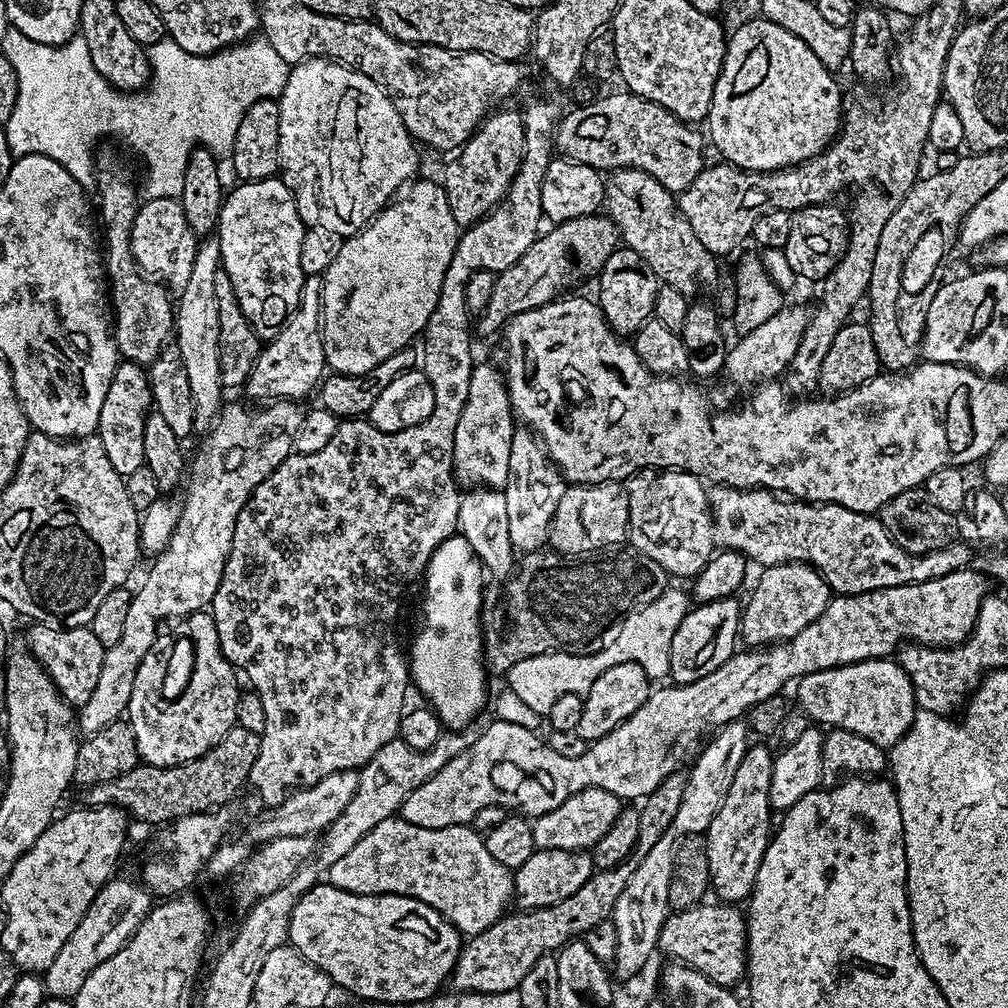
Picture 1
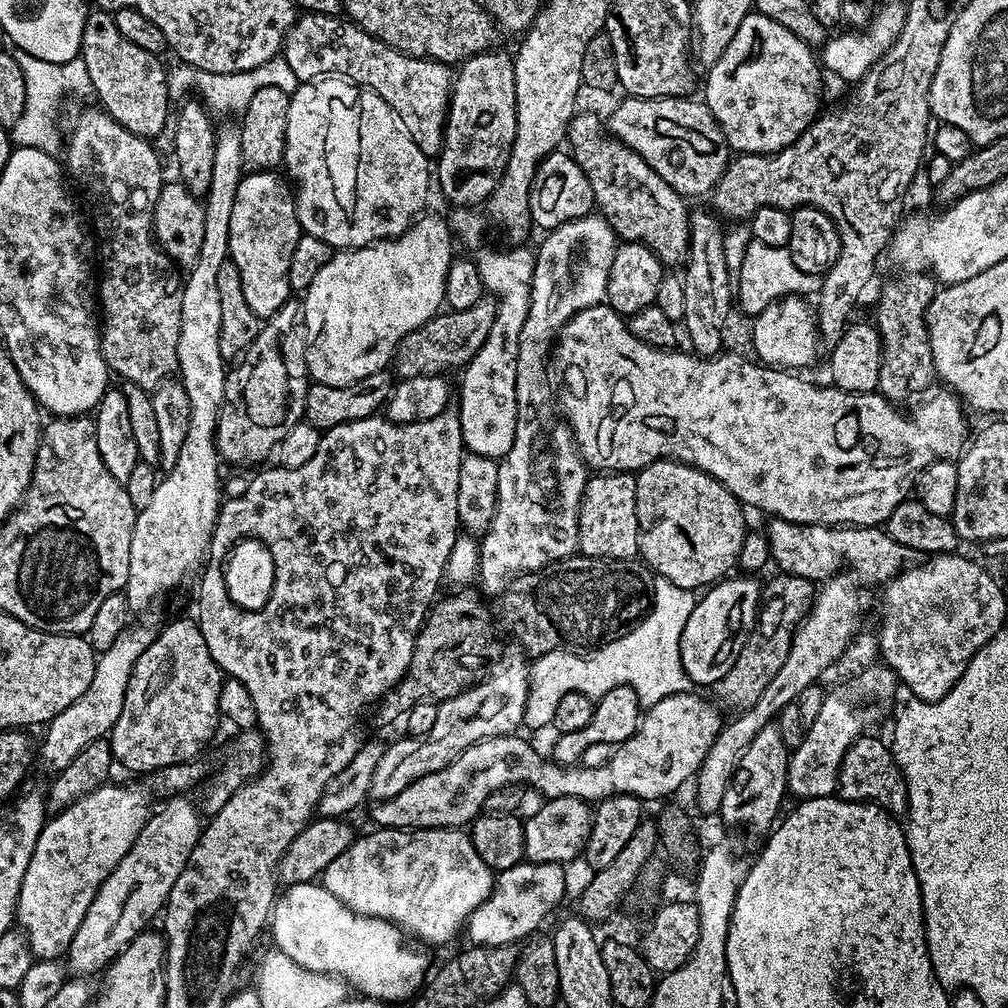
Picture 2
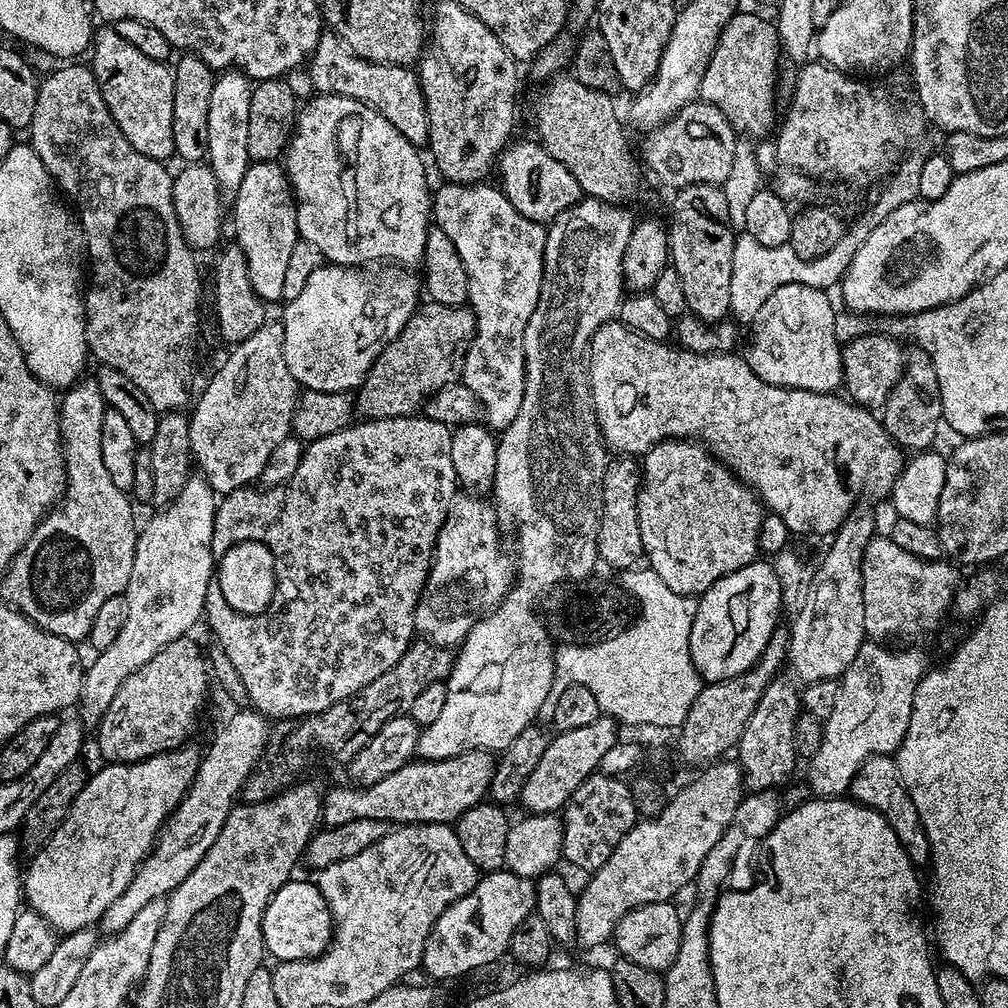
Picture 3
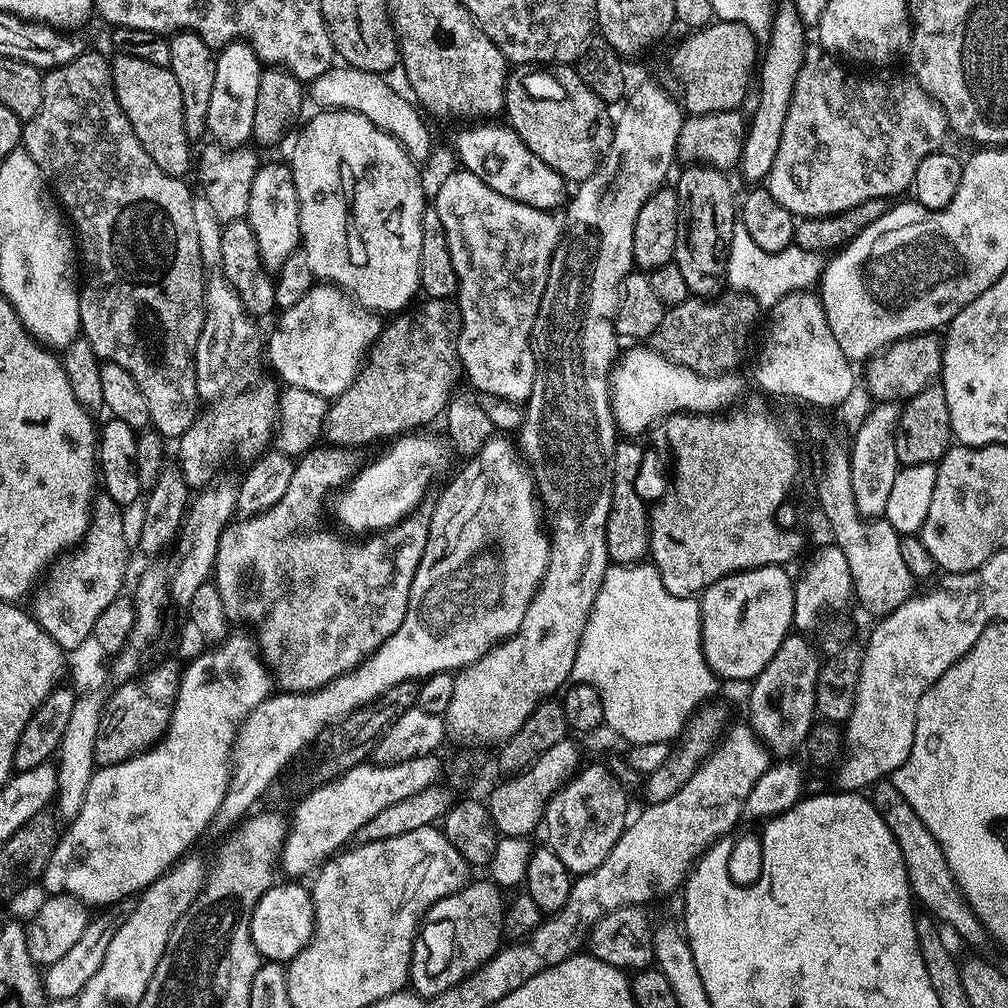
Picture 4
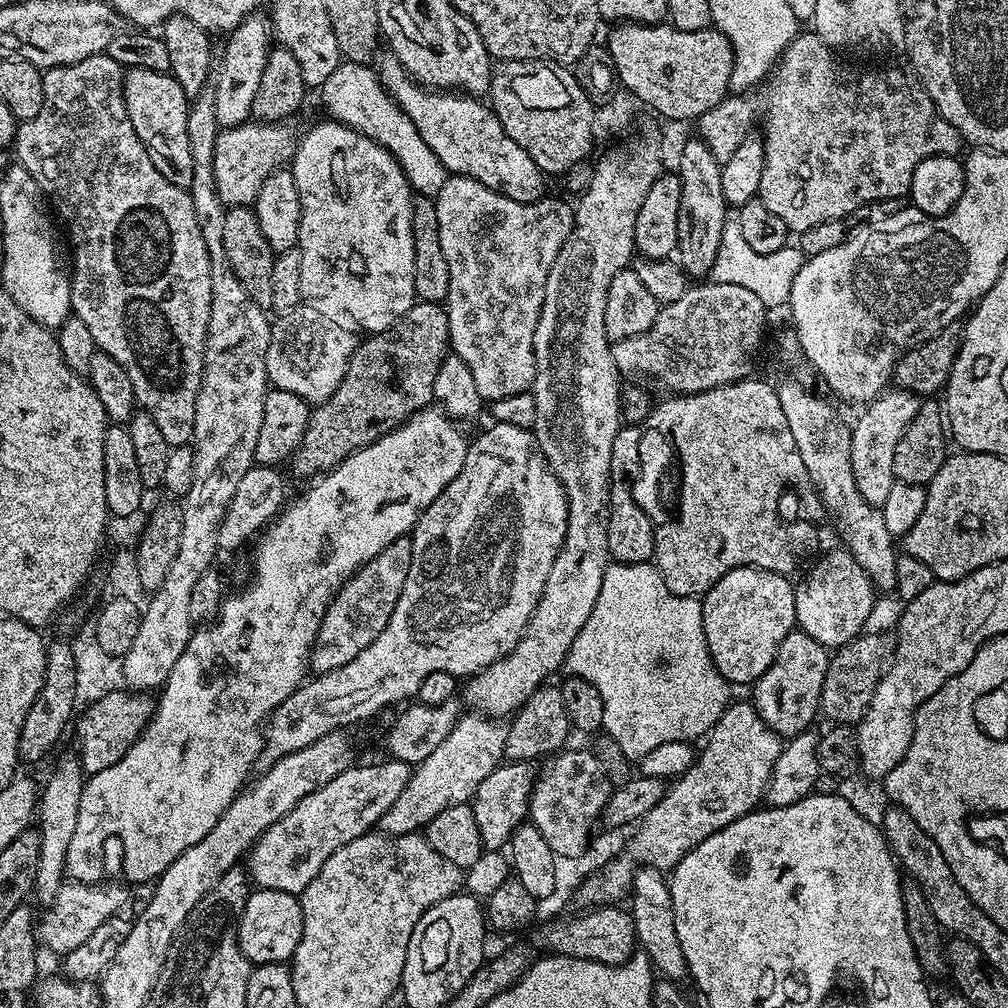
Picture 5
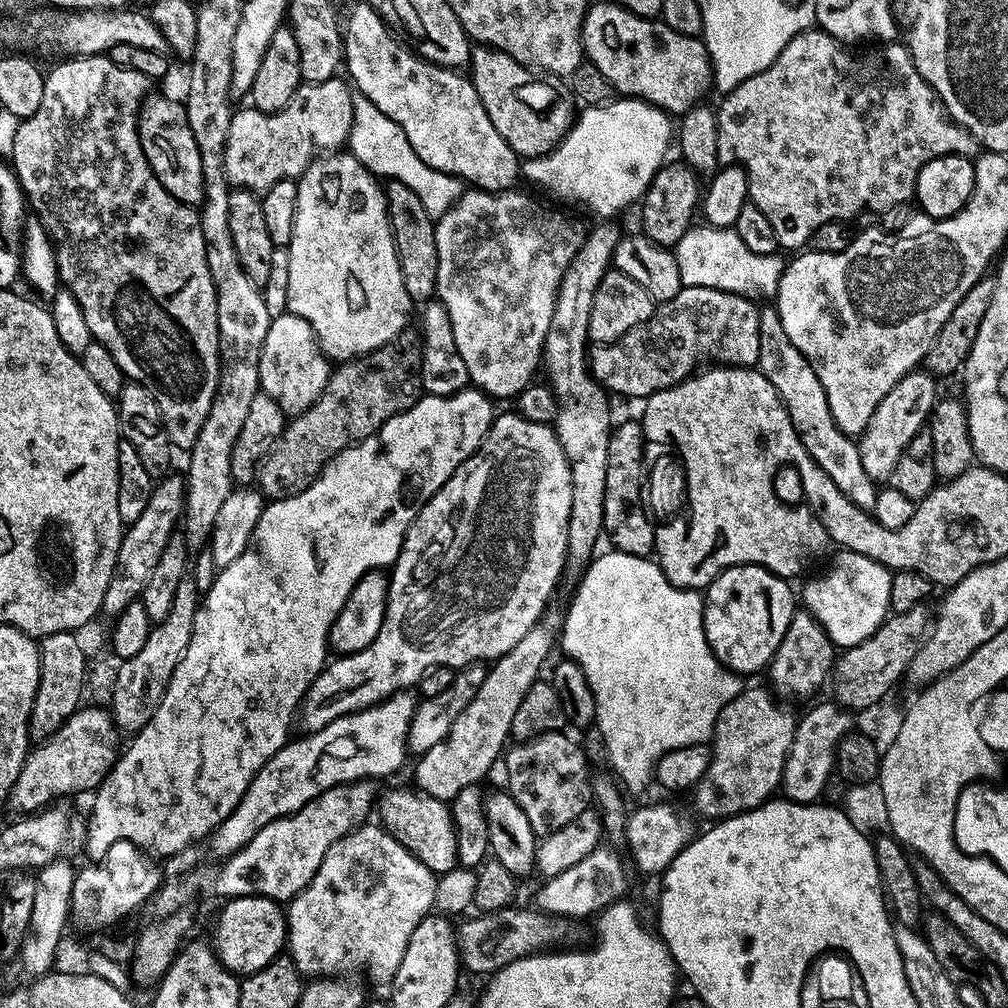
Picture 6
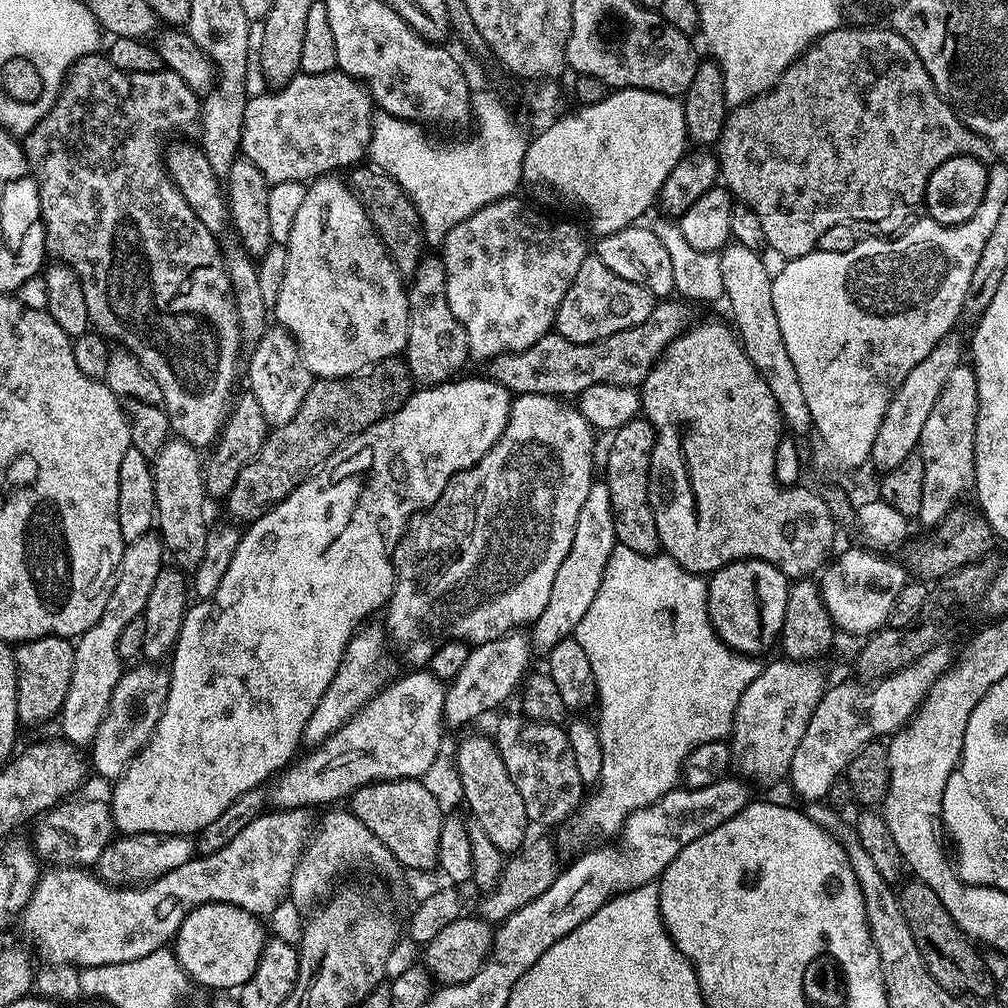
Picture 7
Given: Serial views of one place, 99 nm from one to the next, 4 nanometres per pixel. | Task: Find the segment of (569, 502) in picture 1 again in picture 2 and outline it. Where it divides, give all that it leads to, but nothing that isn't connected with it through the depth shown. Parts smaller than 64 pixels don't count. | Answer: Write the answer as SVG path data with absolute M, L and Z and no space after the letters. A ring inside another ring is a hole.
M606 472L589 475L578 514L579 551L586 556L603 556L606 560L631 560L640 550L640 531L636 513L636 477L631 472Z

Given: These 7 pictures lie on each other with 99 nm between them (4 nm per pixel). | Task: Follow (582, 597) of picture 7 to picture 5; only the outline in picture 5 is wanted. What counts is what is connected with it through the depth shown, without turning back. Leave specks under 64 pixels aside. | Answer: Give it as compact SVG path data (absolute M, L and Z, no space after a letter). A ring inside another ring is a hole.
M484 714L461 715L450 734L446 734L442 746L438 746L438 750L413 771L410 782L406 782L406 790L398 794L398 802L382 814L379 831L385 836L411 836L427 829L430 821L442 814L442 810L469 803L478 786L486 782L486 774L499 768L505 759L507 732L507 727L499 719Z

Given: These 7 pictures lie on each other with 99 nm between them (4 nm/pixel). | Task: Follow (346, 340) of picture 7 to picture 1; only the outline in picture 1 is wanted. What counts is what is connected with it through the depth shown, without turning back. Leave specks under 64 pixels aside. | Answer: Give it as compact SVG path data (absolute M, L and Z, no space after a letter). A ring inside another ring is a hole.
M305 58L299 64L289 67L286 86L279 94L278 103L280 105L280 113L278 114L279 171L282 173L284 183L287 184L292 196L296 199L298 214L304 219L308 228L322 226L326 230L334 230L342 238L354 236L360 229L368 225L369 220L379 214L381 208L387 208L393 197L417 175L415 172L420 160L416 157L417 145L414 143L412 135L406 130L406 126L402 122L398 110L392 104L392 99L388 97L387 92L379 88L370 78L363 76L359 70L347 68L345 64L338 64L334 60Z

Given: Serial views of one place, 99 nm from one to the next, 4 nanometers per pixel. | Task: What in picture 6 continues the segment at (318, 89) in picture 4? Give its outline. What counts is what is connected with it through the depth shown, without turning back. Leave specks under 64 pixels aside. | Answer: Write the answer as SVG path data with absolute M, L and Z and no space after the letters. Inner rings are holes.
M357 95L352 105L354 106L354 122L347 142L352 155L371 169L377 177L391 178L410 186L410 190L414 190L414 194L422 198L422 206L426 206L426 210L433 218L438 218L443 212L450 211L462 195L460 177L439 172L426 162L422 162L422 158L414 154L414 146L410 146L410 138L406 138L402 126L386 118L386 114L382 114L382 110L378 110L378 106L370 102L370 98Z

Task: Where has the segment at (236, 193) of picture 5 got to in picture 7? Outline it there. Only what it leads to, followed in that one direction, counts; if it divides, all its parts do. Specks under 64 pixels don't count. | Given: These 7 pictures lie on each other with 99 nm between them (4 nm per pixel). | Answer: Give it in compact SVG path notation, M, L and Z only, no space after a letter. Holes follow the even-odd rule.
M333 70L317 76L295 76L284 88L265 91L265 96L253 95L244 111L242 142L243 159L254 162L267 178L269 185L278 182L311 181L335 173L336 168L351 169L365 159L372 137L374 101L367 88L359 80L353 80L345 72Z

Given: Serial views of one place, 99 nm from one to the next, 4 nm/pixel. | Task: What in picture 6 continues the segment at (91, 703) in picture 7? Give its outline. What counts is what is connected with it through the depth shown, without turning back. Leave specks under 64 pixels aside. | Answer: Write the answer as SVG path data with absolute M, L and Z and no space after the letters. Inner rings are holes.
M165 475L153 487L150 502L146 502L146 510L142 510L142 515L132 524L127 525L121 535L114 574L104 595L102 612L105 617L107 615L109 618L117 617L131 603L143 597L146 582L150 580L150 574L154 574L154 566L158 564L162 550L166 548L166 542L174 535L181 523L186 497L186 480L183 475L172 475Z

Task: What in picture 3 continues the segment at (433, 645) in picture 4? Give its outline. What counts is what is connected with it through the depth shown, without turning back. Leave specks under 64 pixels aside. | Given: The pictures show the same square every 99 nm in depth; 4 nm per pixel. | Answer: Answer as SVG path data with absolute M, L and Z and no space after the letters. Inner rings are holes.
M464 494L453 500L446 522L436 539L432 568L416 607L416 631L425 641L445 650L451 649L451 644L459 646L472 633L476 623L500 606L500 601L507 596L514 583L514 560L509 553L509 557L504 553L500 535L502 529L496 522L496 510L489 501L487 504L484 498L476 494ZM236 710L217 730L208 752L206 748L201 757L192 785L178 807L165 820L152 851L134 874L130 886L126 886L126 890L122 890L122 894L114 898L114 902L110 902L104 917L98 921L101 933L122 931L126 926L130 926L130 922L134 922L134 914L138 914L138 910L142 910L146 902L164 900L181 884L186 874L190 874L190 870L194 870L194 866L202 862L206 850L214 846L214 838L222 834L226 818L232 813L248 776L260 757L265 755L267 748L264 747L268 744L269 721L255 710L240 711L244 710Z

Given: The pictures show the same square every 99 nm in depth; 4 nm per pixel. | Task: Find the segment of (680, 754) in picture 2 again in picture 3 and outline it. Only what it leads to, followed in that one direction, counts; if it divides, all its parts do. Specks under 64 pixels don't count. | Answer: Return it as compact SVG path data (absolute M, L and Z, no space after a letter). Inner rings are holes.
M467 752L449 760L420 760L403 764L397 772L374 786L336 788L322 800L322 820L327 827L342 826L358 818L386 820L389 825L451 825L466 810L481 803L489 791L494 769L490 752Z

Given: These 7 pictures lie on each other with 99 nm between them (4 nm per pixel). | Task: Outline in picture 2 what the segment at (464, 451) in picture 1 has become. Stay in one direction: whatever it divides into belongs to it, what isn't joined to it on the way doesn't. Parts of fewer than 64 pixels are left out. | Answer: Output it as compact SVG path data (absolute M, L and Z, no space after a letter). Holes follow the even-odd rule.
M508 246L491 252L484 248L474 256L476 269L484 283L485 293L498 301L494 322L486 342L474 354L471 362L464 365L460 380L460 425L465 449L471 455L485 456L501 461L514 446L516 433L516 367L518 366L518 346L522 326L528 317L528 307L532 301L532 275L536 265L533 249L528 246Z

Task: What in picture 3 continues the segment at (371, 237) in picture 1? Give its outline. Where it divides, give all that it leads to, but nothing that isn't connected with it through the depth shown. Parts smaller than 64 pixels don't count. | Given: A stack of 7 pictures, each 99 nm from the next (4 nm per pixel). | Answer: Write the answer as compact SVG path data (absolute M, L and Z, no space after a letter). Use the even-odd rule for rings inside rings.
M325 263L306 282L306 287L298 293L298 298L287 301L283 306L284 317L284 357L290 374L294 374L297 385L304 390L323 392L347 392L359 389L366 374L374 366L378 354L404 329L404 323L418 311L418 301L422 296L422 284L417 273L392 266L381 276L367 276L367 271L356 266ZM384 299L388 308L368 308L371 300Z

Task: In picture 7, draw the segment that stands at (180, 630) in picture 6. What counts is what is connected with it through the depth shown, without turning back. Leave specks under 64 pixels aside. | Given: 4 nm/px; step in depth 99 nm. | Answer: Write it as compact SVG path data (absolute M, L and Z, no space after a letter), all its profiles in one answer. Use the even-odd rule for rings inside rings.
M140 662L129 670L121 671L118 686L114 686L110 706L106 710L106 718L102 726L98 726L98 734L92 739L90 745L90 764L96 767L96 772L100 776L105 776L108 782L114 782L128 769L128 763L148 745L152 739L156 724L162 718L164 713L164 703L168 697L168 687L172 681L169 669L167 667L159 668L161 665L156 662Z

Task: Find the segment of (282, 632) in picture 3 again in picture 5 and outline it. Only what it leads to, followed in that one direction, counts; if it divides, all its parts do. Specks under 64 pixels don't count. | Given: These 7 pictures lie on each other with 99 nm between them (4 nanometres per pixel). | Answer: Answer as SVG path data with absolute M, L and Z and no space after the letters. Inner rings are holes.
M408 536L398 538L361 566L337 590L330 606L324 611L320 629L316 631L316 644L312 648L310 661L313 673L329 672L338 666L346 666L346 662L358 658L358 654L362 654L362 650L366 650L366 646L370 646L370 642L374 642L374 638L386 630L394 614L394 606L398 606L402 586L406 586L406 574L410 574L413 558L411 539Z

